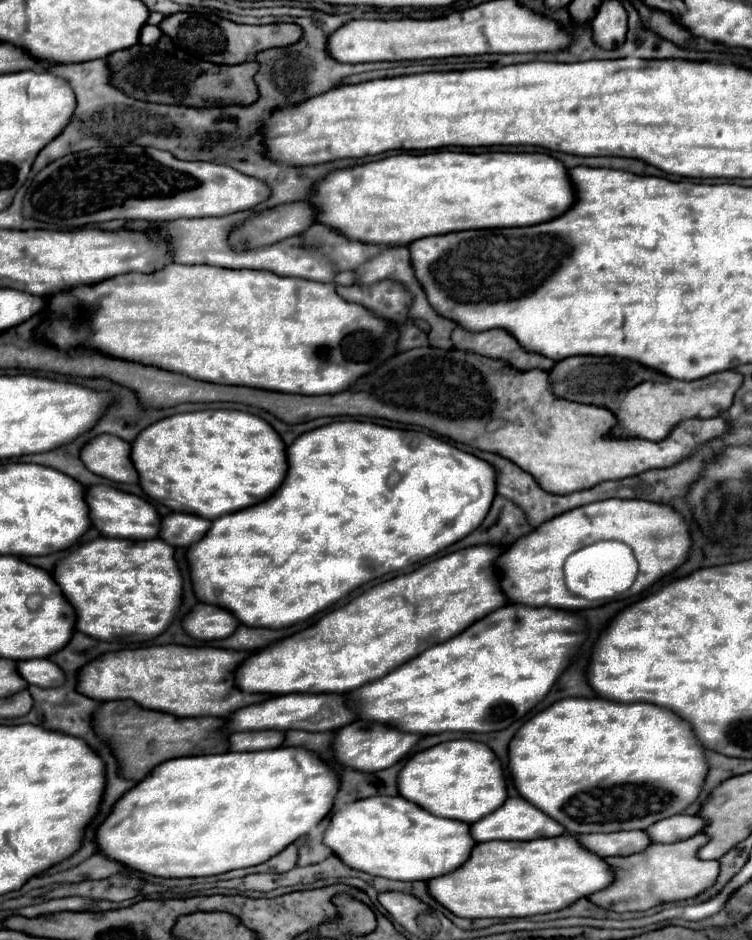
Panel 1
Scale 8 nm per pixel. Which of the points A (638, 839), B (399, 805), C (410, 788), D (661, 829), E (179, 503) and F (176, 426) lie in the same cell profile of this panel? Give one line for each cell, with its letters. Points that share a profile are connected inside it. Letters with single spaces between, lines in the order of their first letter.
A
B
C
D
E F

